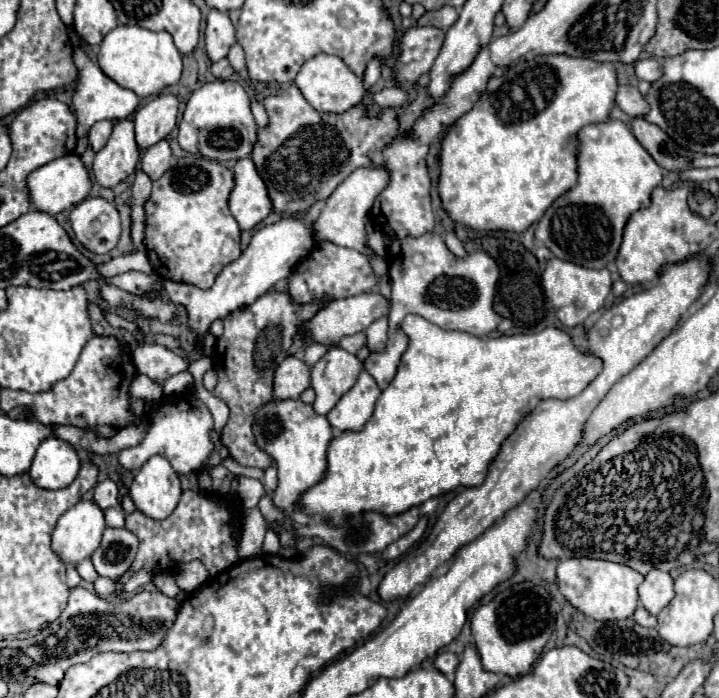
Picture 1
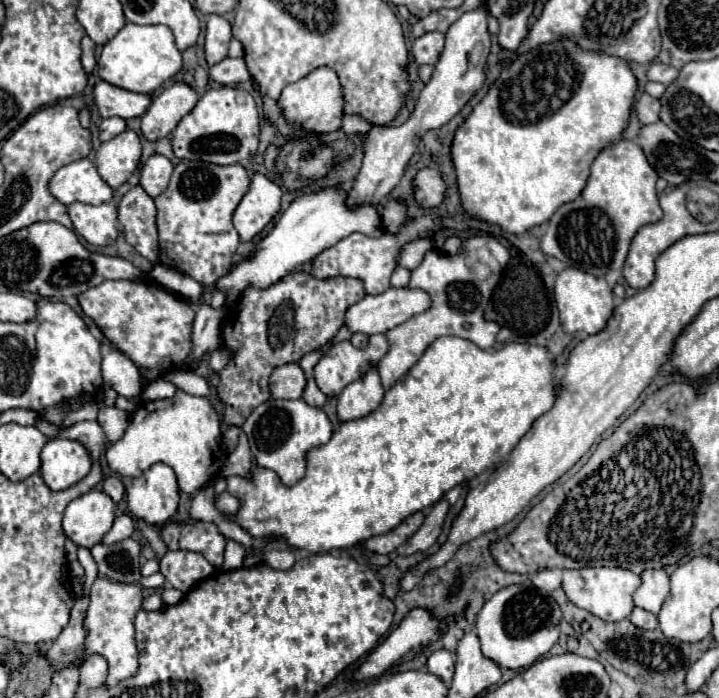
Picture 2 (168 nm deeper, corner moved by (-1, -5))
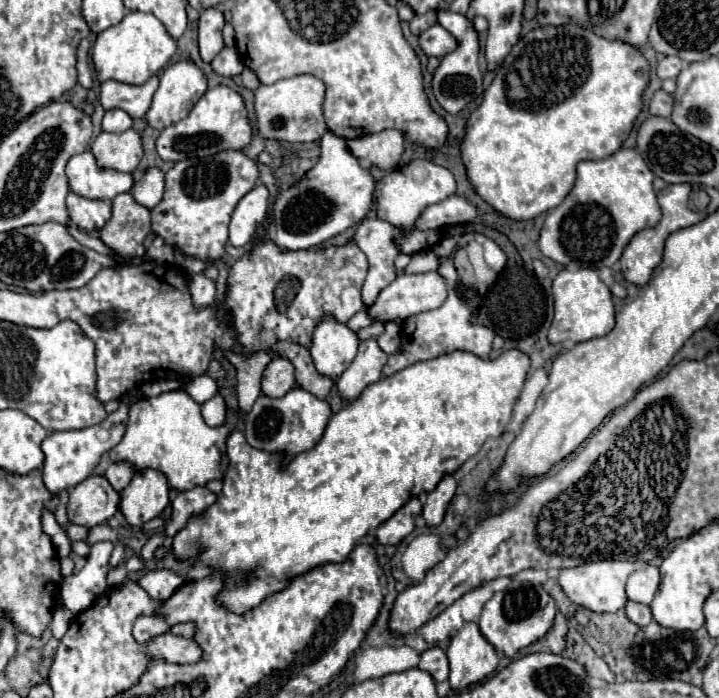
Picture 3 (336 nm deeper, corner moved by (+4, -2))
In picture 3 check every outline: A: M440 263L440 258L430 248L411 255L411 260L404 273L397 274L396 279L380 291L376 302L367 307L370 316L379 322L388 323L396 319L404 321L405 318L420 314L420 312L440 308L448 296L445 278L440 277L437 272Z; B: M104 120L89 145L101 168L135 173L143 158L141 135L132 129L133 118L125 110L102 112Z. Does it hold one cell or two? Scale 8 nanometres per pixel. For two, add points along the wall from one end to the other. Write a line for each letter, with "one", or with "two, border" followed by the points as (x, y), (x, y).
A: two, border (436, 271), (420, 272), (404, 273)
B: two, border (131, 129), (120, 132), (99, 130)

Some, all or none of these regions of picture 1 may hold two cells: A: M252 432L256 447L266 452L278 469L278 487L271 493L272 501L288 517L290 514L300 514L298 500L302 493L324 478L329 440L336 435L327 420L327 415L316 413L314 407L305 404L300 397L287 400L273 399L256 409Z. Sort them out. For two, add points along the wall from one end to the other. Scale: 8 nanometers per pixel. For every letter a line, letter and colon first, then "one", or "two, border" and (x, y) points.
A: one

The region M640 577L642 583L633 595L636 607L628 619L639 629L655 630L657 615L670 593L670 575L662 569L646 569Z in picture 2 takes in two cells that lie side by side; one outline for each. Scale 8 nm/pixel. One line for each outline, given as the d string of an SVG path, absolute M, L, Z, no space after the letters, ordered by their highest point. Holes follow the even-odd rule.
M646 569L640 577L642 583L633 595L633 602L657 616L670 593L670 575L662 569Z
M637 606L634 607L633 612L631 612L628 619L633 623L633 625L644 630L655 630L659 625L657 616Z

